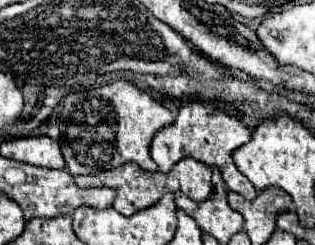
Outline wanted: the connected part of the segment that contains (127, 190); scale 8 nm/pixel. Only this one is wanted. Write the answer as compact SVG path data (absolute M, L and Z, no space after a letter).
M181 159L169 173L159 173L159 171L145 173L135 163L127 163L127 165L121 165L113 171L103 171L97 175L79 175L79 177L75 177L75 183L81 189L87 189L87 187L115 189L117 197L113 201L113 209L117 209L125 217L131 217L137 211L155 205L165 193L181 191L187 197L191 197L193 201L205 201L205 197L209 197L209 193L211 193L211 169L207 165L201 165L199 161L193 161L193 159Z

